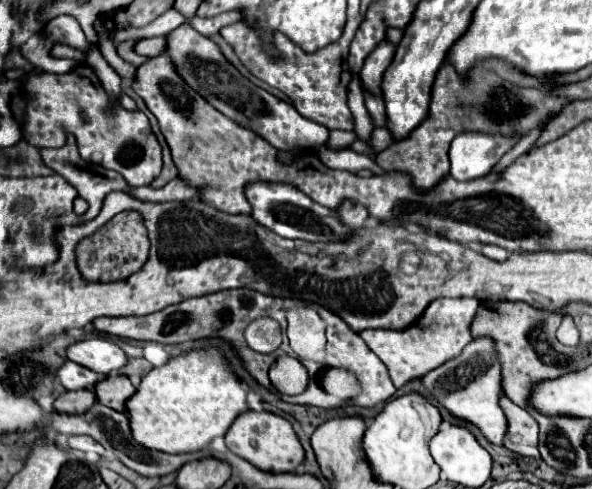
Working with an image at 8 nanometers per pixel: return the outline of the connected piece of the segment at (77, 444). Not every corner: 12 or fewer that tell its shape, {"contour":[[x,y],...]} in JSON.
{"contour":[[70,436],[70,448],[80,452],[98,452],[104,456],[104,446],[88,436]]}

